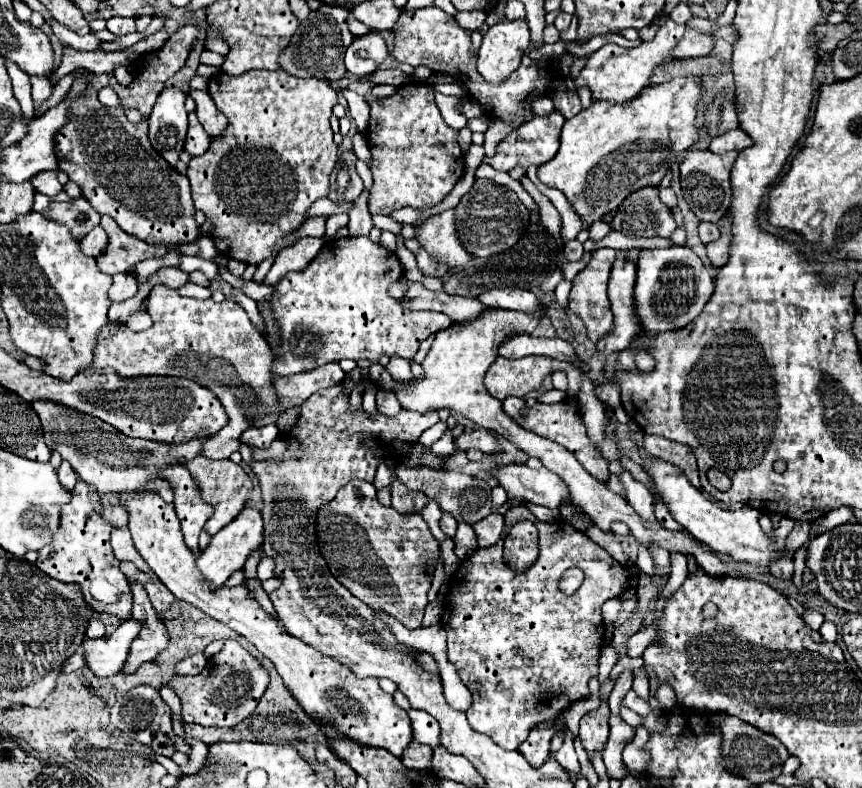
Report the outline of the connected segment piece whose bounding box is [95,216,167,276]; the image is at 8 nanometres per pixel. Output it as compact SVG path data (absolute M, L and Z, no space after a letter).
M101 216L101 226L107 232L109 242L105 252L95 260L99 270L105 274L113 276L119 272L131 272L135 264L147 258L163 258L167 254L167 246L151 246L131 234L125 234L109 216Z

